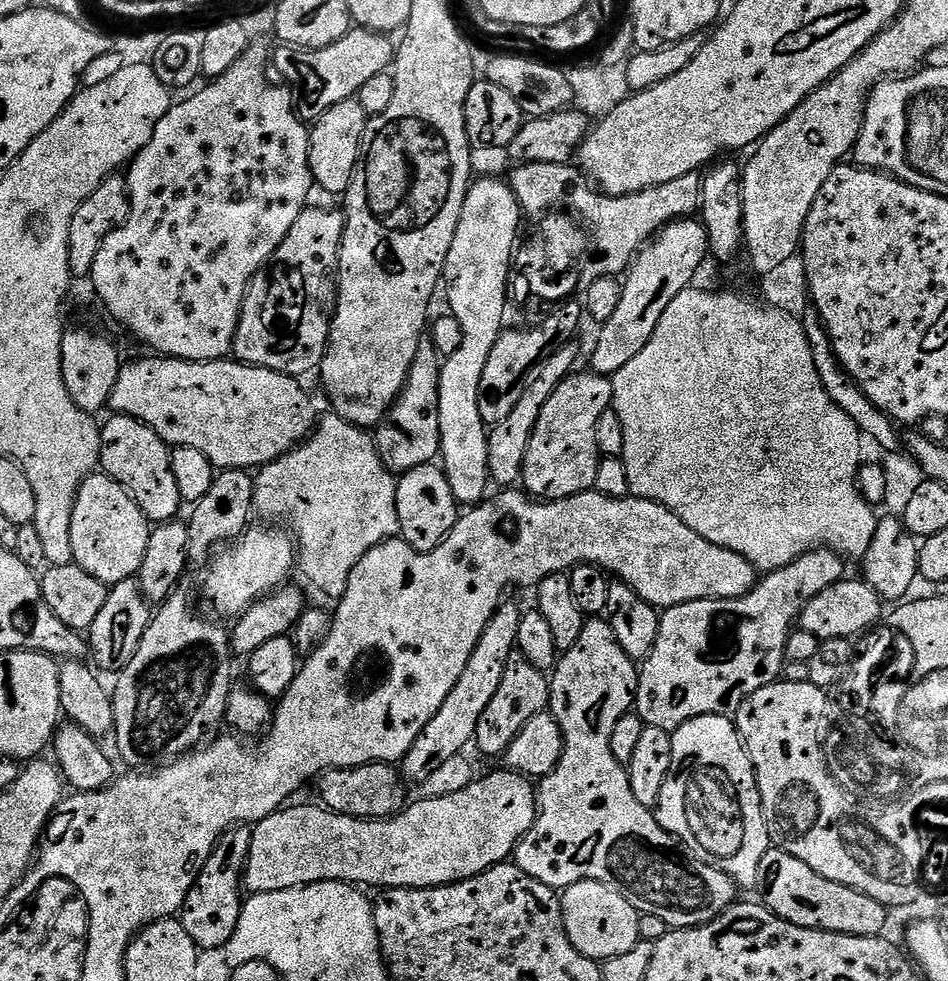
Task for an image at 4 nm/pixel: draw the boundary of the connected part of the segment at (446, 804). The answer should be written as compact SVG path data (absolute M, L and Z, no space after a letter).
M499 771L481 780L480 777L473 779L472 784L466 786L466 790L458 790L458 794L432 794L427 797L429 800L416 800L413 804L411 801L396 815L383 820L358 820L354 816L343 816L329 812L316 802L285 806L279 812L262 818L252 828L250 854L244 867L244 888L252 894L266 894L301 888L303 884L317 884L323 880L337 880L375 890L437 888L474 878L495 864L505 863L515 853L516 843L536 821L537 785L517 772Z

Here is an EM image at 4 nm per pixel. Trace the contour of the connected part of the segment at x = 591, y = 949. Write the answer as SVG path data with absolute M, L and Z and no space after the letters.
M583 880L563 889L560 909L564 919L564 929L570 942L583 956L603 962L618 954L626 954L640 940L638 922L641 913L636 911L623 892L614 890L602 882Z

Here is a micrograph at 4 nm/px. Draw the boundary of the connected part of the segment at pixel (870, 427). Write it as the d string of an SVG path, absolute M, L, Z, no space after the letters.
M809 308L800 319L803 326L803 332L806 334L807 341L810 342L810 350L814 357L814 366L818 370L819 380L823 388L830 394L831 400L839 406L846 414L849 414L852 421L860 428L861 433L871 434L878 441L883 453L899 453L902 448L902 436L899 436L899 429L895 426L891 417L888 417L879 408L874 406L866 398L859 385L851 381L851 377L843 368L833 350L832 340L825 331L820 316L814 308Z

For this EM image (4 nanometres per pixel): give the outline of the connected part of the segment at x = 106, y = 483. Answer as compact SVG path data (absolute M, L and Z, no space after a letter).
M93 474L80 483L70 522L70 546L74 546L74 563L86 574L109 586L133 579L140 571L142 558L146 558L149 531L148 517L118 482Z

